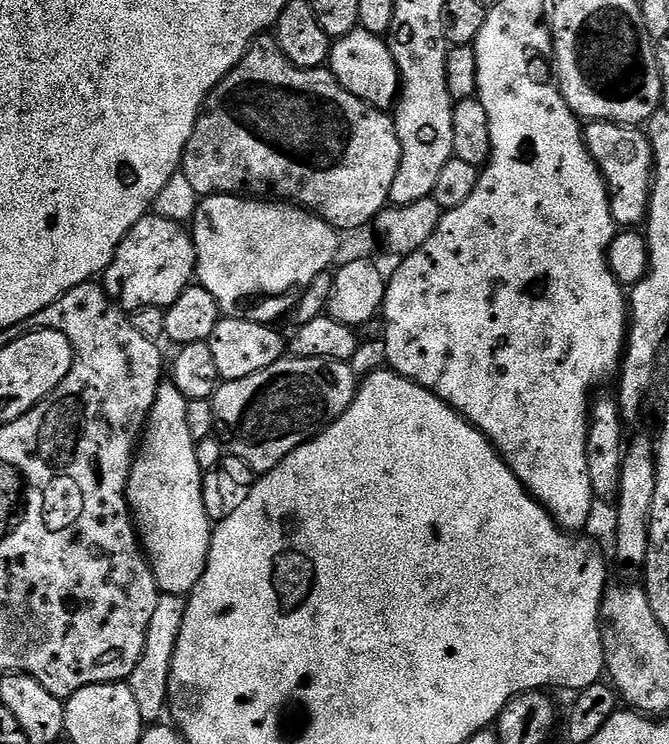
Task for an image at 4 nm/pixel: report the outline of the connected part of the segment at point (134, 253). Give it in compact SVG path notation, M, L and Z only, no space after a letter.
M149 214L128 231L118 246L110 266L102 273L102 287L129 314L135 313L135 308L166 310L193 283L195 271L193 233L183 224L170 222L170 218Z

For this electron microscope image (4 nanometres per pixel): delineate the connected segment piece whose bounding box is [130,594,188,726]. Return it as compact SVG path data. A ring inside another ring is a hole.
M161 595L154 606L154 618L150 618L150 626L146 634L146 646L142 650L142 658L130 677L130 685L137 696L139 713L145 725L151 726L165 715L168 708L168 683L170 670L174 662L174 650L178 646L178 634L182 630L182 622L186 614L187 599L182 596Z

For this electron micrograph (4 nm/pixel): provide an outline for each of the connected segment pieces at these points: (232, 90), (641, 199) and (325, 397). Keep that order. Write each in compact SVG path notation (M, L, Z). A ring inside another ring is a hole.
M261 34L252 41L247 54L240 59L238 66L234 66L230 74L226 74L226 78L222 78L222 82L218 82L216 89L204 99L204 105L200 107L200 117L196 119L196 125L190 134L190 142L186 142L182 170L194 186L194 190L202 198L212 195L271 198L273 201L287 202L307 209L323 219L330 227L344 231L358 226L371 225L379 212L389 207L390 186L394 186L394 178L398 174L398 166L401 162L402 146L398 142L396 122L387 111L370 106L354 94L347 92L336 81L336 75L327 67L299 68L294 66L294 62L290 62L282 54L282 50L271 35Z
M597 120L584 128L584 141L604 175L610 198L610 214L616 225L624 230L643 225L652 189L652 151L647 135L639 127L630 124L611 124L605 120Z
M292 356L250 374L250 378L225 380L217 388L211 402L214 406L216 432L224 439L227 451L241 459L256 474L274 470L290 453L298 450L307 440L323 432L333 424L354 402L358 376L352 371L351 363L343 360L323 360L322 358L298 358Z

